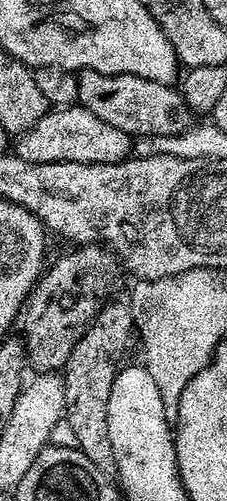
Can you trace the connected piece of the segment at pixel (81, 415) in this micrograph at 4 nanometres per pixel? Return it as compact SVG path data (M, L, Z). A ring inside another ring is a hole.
M107 302L99 310L98 316L90 324L90 328L85 331L72 353L68 357L64 368L64 378L66 380L66 414L64 416L65 426L70 426L70 431L74 434L73 442L79 451L96 465L96 469L110 473L115 470L114 454L112 453L112 441L108 437L108 397L112 397L112 385L116 381L118 372L123 366L122 358L126 355L126 350L130 347L130 342L134 339L136 332L136 316L129 306L122 303Z

